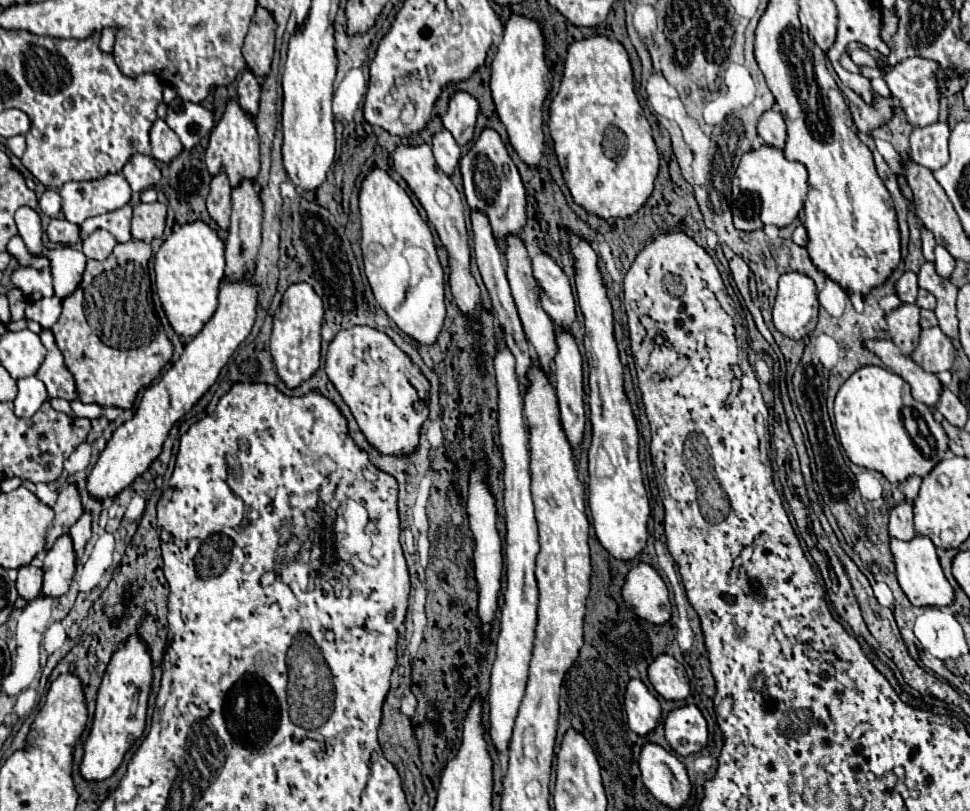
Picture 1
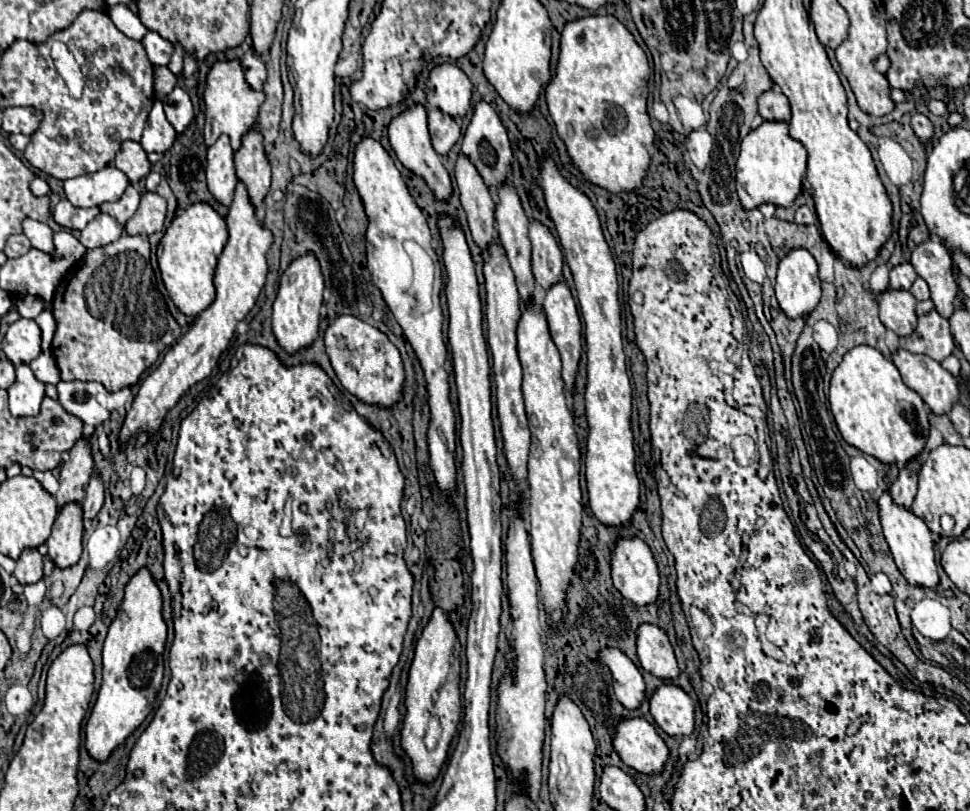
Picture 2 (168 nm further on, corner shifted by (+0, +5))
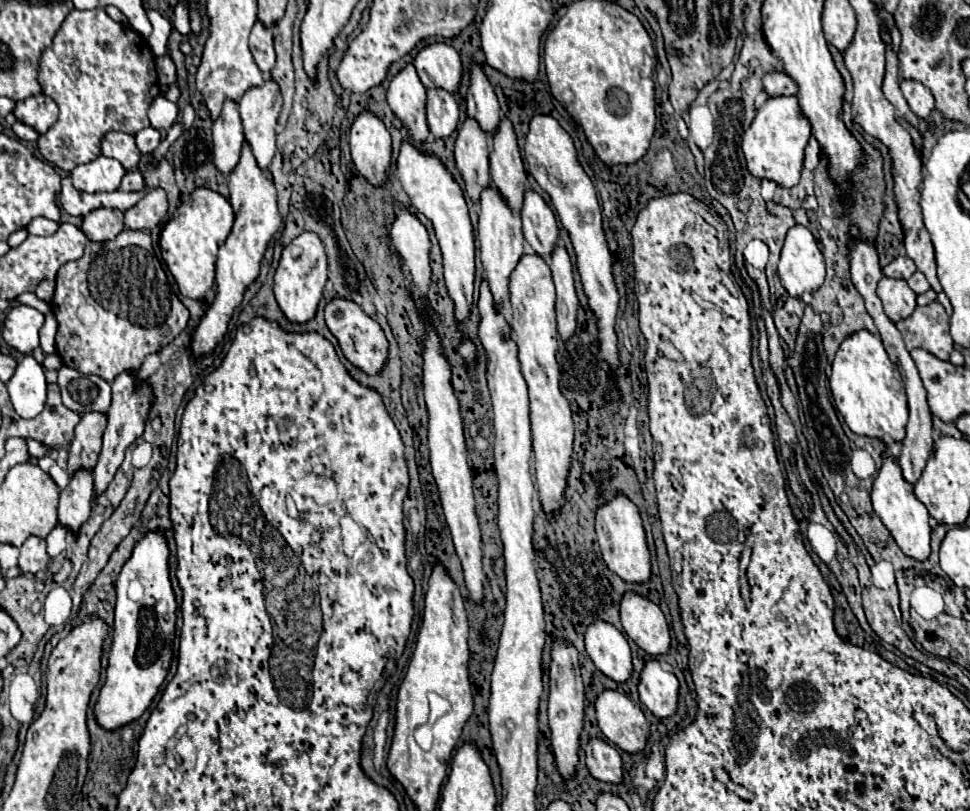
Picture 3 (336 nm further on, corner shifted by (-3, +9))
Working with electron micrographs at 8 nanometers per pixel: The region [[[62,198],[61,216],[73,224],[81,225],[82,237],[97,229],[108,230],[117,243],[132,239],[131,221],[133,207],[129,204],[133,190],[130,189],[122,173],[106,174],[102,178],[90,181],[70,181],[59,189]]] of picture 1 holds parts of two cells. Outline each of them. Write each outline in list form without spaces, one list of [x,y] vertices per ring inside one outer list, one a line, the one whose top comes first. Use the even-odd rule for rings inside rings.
[[[122,173],[106,174],[90,181],[70,181],[59,189],[61,216],[79,224],[130,203],[133,190]]]
[[[128,203],[118,210],[112,210],[107,214],[92,216],[81,223],[81,239],[97,229],[108,230],[112,237],[116,238],[117,243],[128,242],[132,239],[131,221],[133,215],[133,207]]]

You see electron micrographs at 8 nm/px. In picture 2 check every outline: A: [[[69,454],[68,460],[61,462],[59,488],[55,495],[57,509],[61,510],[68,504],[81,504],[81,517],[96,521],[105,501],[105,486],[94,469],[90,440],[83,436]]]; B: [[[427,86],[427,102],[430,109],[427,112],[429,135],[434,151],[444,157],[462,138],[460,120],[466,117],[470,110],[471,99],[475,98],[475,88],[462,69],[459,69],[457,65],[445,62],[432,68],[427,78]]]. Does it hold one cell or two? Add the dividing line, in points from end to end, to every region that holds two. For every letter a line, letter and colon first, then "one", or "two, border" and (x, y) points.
A: two, border (95, 472), (89, 477), (81, 503)
B: two, border (429, 108), (437, 108), (459, 121)

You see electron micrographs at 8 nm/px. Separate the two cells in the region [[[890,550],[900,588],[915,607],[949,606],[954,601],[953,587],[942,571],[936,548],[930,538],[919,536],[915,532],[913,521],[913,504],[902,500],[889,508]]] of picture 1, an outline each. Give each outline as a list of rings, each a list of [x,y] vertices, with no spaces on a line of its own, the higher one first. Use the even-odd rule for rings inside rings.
[[[902,500],[889,508],[889,535],[898,540],[910,540],[916,534],[913,521],[913,504]]]
[[[914,535],[910,540],[898,540],[890,537],[890,550],[900,588],[915,607],[949,606],[954,601],[953,587],[942,571],[936,548],[930,538]]]

